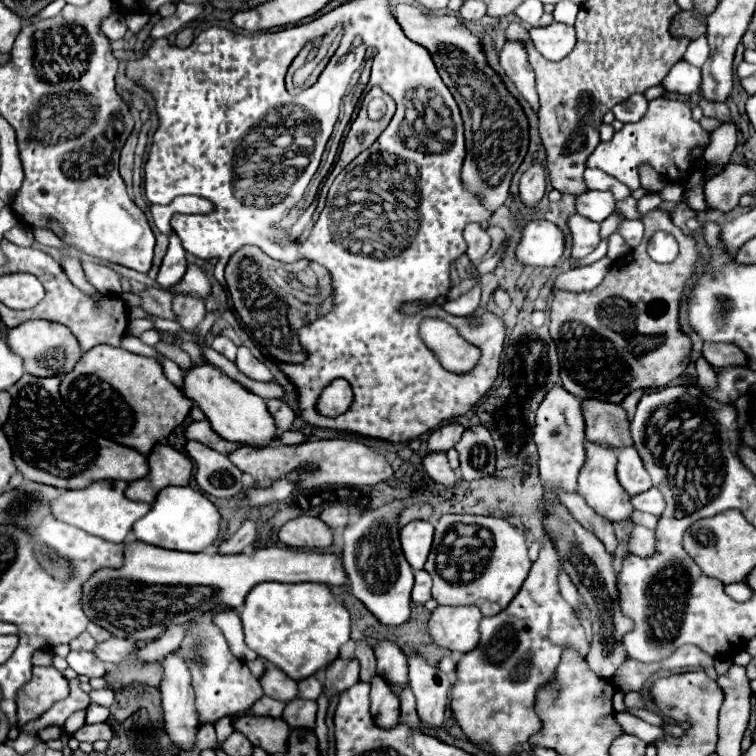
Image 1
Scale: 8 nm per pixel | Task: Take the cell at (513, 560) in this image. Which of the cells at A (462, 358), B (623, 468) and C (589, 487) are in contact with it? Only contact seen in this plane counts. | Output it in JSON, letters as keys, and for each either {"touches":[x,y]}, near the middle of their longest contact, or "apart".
{"A":"apart","B":"apart","C":"apart"}

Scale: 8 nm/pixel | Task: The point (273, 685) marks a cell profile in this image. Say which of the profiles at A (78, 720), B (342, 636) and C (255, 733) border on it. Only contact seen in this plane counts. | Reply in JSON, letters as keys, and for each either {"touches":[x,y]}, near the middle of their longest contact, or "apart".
{"A":"apart","B":{"touches":[283,671]},"C":"apart"}

